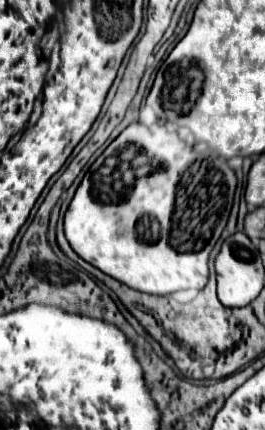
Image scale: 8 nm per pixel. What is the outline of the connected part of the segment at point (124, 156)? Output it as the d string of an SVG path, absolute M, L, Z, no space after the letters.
M136 122L112 140L84 174L66 210L64 232L80 258L138 292L162 296L188 288L202 290L208 282L208 256L226 226L234 190L236 174L226 158L212 152L196 152L164 126L142 126Z

